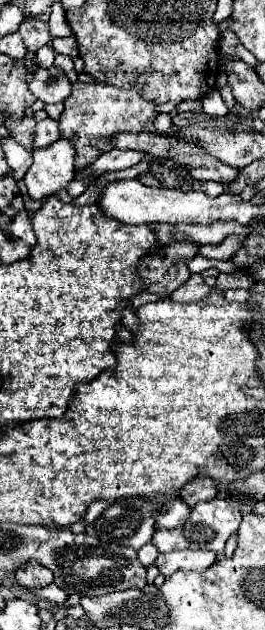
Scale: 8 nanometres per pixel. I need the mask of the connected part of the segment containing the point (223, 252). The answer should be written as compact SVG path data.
M225 238L221 244L217 246L199 246L197 252L199 256L205 256L205 258L215 258L215 260L231 260L233 254L239 250L239 244L243 242L245 238Z

